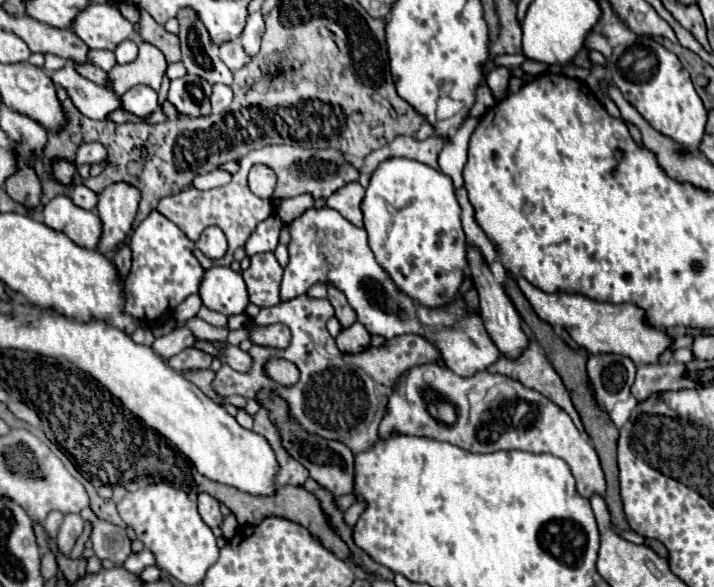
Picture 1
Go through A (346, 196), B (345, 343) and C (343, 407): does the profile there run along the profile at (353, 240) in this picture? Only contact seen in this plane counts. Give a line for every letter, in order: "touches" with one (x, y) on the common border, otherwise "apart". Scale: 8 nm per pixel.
A: touches (343, 216)
B: touches (364, 326)
C: touches (424, 336)

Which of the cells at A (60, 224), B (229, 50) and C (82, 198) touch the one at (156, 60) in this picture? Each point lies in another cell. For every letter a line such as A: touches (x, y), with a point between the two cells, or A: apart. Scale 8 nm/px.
A: apart
B: apart
C: apart

